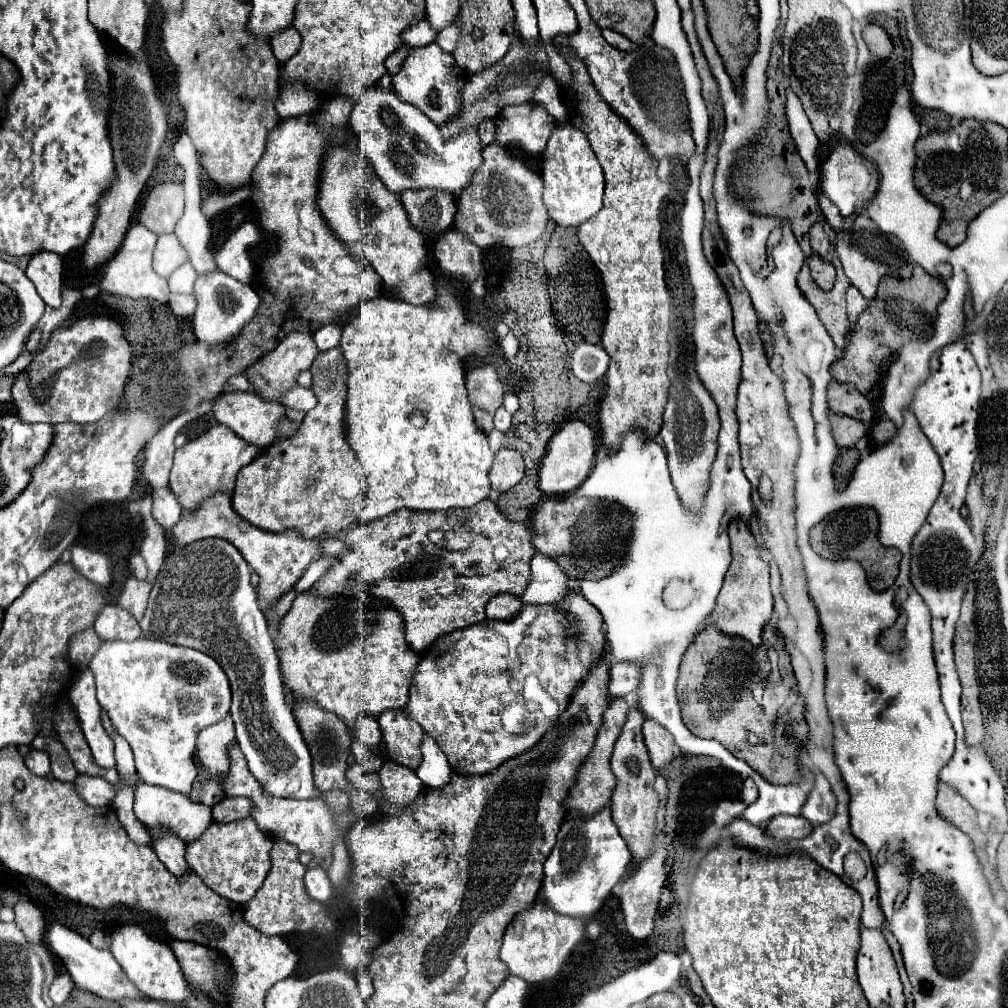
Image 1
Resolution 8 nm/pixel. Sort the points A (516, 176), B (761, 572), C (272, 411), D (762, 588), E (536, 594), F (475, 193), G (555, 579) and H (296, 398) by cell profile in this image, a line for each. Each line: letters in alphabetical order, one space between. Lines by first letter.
A F
B D
C
E G
H

